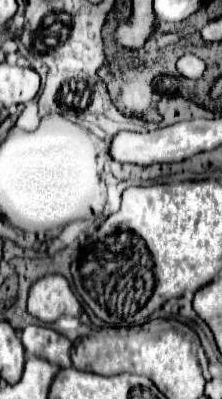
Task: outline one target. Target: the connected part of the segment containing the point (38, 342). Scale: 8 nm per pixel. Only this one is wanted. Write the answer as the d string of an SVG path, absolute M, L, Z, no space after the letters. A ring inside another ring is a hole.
M27 326L21 332L21 340L23 340L27 356L45 358L45 360L49 360L61 368L71 366L71 358L69 358L71 342L65 336L61 336L59 332L55 332L53 328Z

